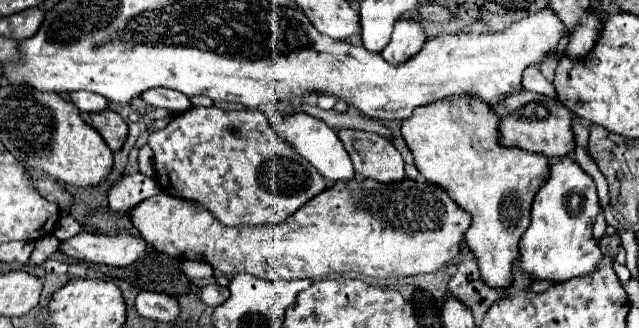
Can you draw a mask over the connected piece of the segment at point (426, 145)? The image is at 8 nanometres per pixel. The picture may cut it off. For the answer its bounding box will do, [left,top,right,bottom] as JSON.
[401,100,549,290]

